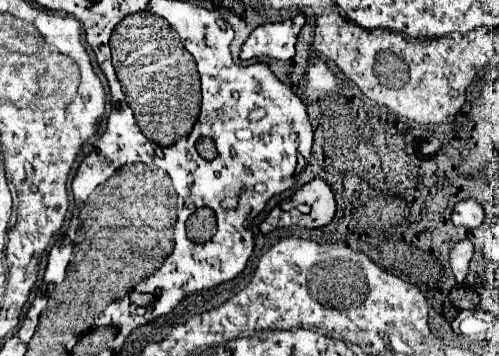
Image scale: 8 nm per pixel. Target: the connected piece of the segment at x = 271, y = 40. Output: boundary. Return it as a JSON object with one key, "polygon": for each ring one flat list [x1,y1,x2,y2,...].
{"polygon":[[304,16,258,26,242,46,240,58,250,60,258,56,270,56,276,60,290,60,294,56,294,44,300,28,304,26]]}

